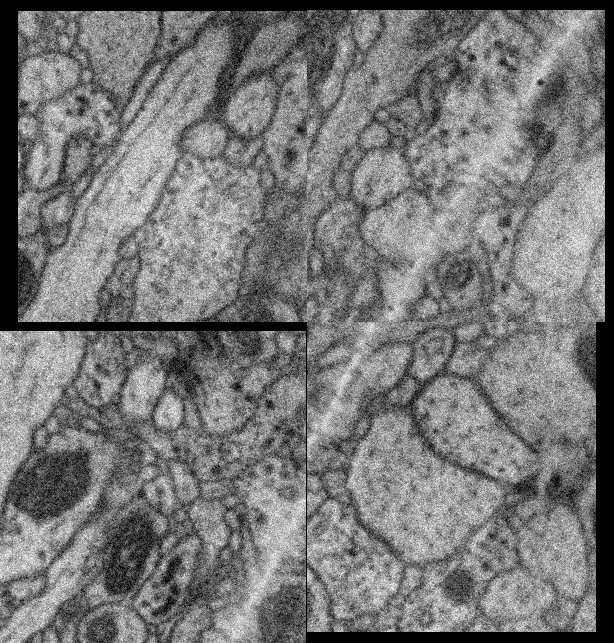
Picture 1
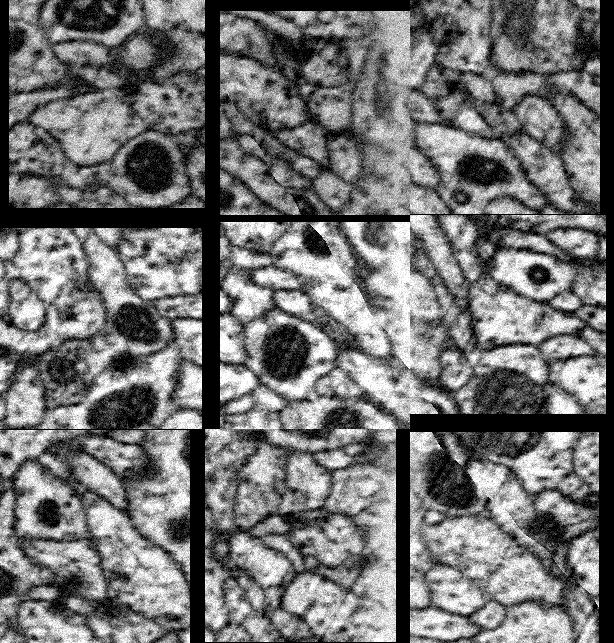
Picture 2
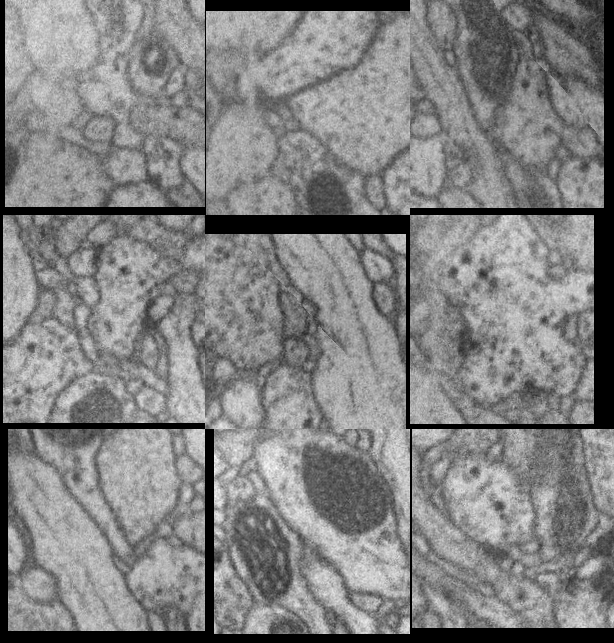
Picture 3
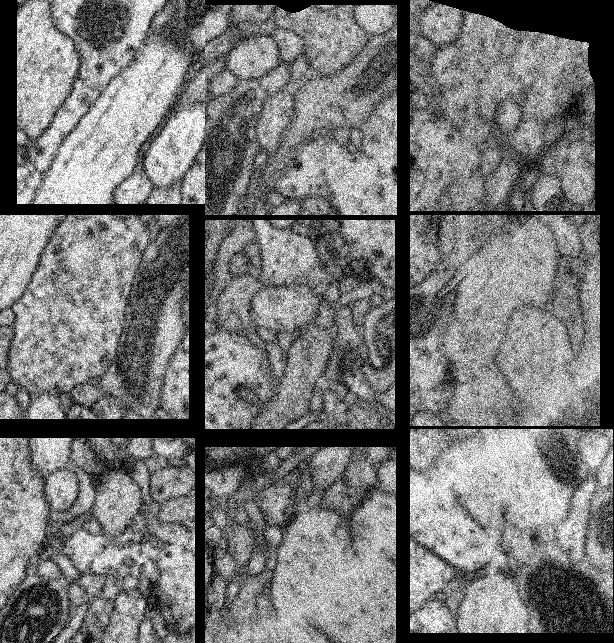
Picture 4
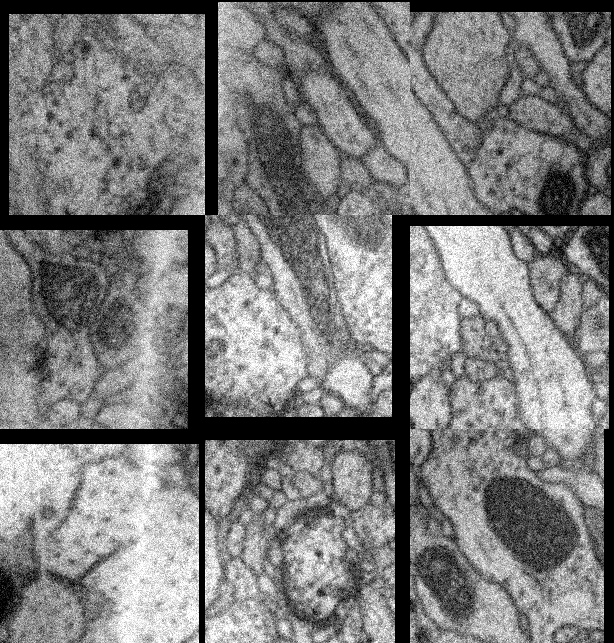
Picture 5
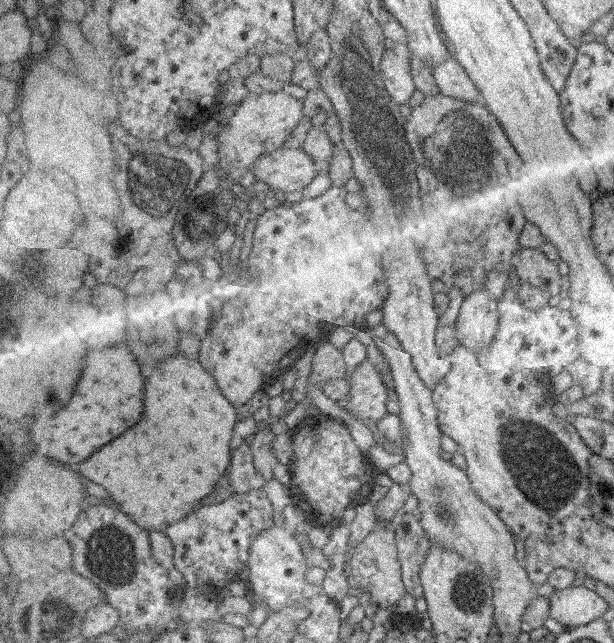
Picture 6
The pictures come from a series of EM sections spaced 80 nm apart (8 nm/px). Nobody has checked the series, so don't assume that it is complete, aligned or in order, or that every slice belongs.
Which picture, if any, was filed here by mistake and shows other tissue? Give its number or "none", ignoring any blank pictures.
2

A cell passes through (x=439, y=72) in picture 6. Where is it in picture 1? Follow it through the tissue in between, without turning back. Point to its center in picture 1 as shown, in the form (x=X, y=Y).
(x=208, y=139)

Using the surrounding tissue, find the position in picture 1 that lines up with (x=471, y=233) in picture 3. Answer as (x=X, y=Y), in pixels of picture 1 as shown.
(x=532, y=33)

